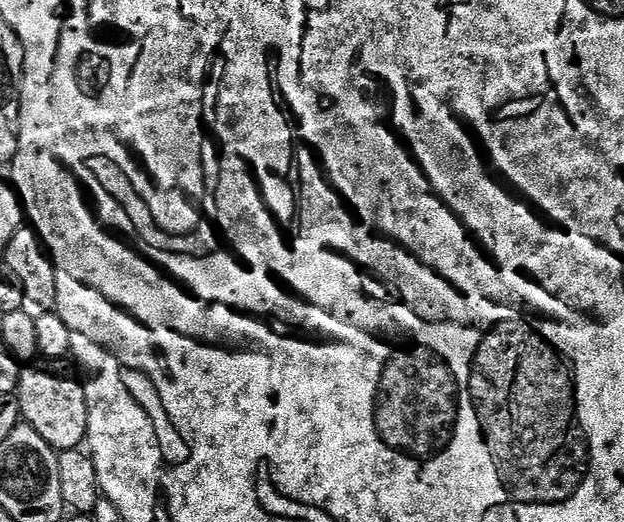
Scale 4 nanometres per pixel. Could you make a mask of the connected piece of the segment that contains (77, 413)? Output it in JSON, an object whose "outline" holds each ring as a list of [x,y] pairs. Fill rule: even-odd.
{"outline":[[[24,369],[19,376],[17,397],[22,421],[32,426],[54,450],[77,450],[84,445],[87,436],[87,401],[80,379],[66,378],[51,370]]]}

